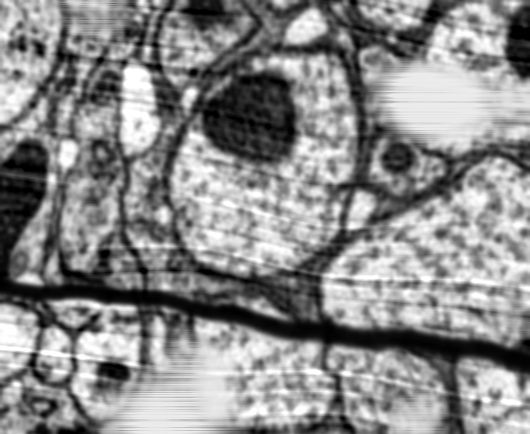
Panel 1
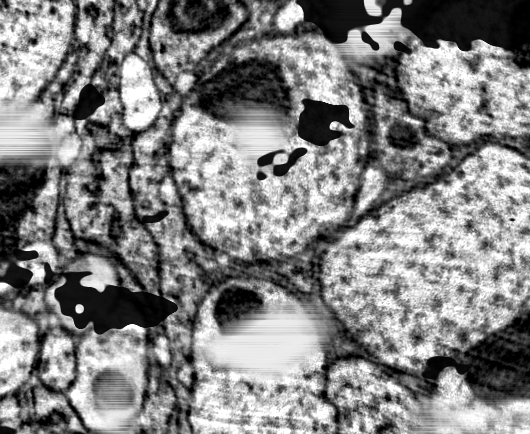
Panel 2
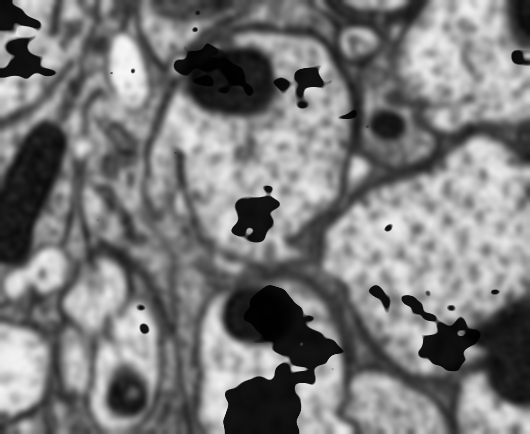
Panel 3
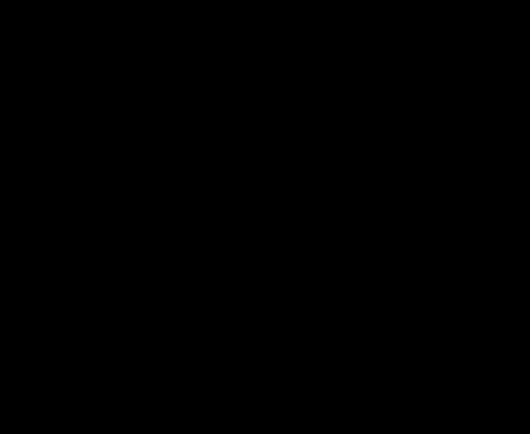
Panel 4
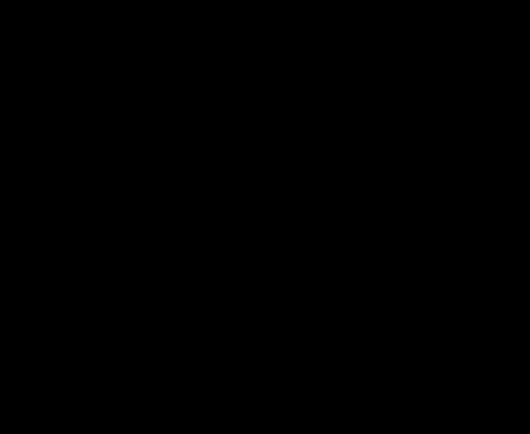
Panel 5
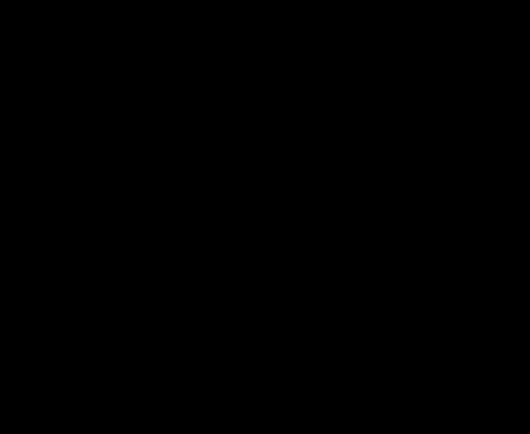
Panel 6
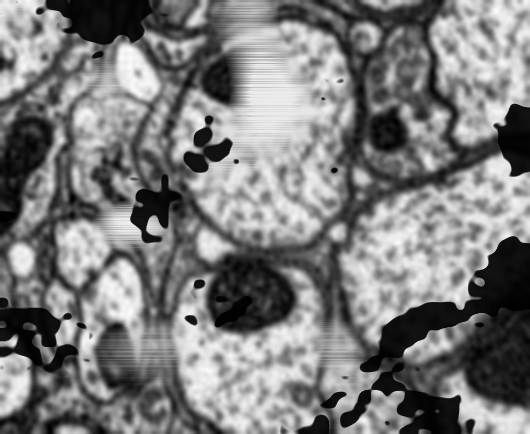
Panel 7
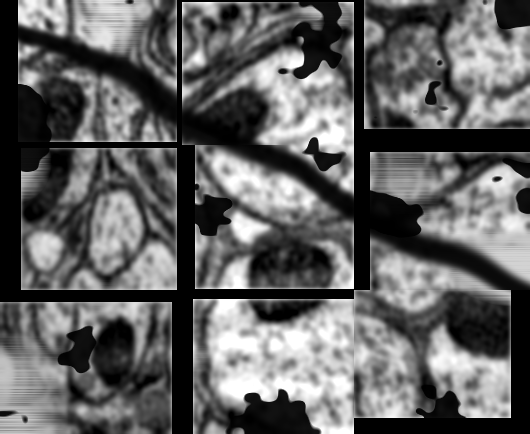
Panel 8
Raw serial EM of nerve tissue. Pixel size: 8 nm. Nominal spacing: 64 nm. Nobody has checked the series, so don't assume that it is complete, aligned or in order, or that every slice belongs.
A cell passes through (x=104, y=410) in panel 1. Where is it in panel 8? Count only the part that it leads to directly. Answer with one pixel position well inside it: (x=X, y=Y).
(x=115, y=309)

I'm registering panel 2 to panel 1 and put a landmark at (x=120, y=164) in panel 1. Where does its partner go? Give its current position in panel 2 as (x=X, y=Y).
(x=121, y=147)

